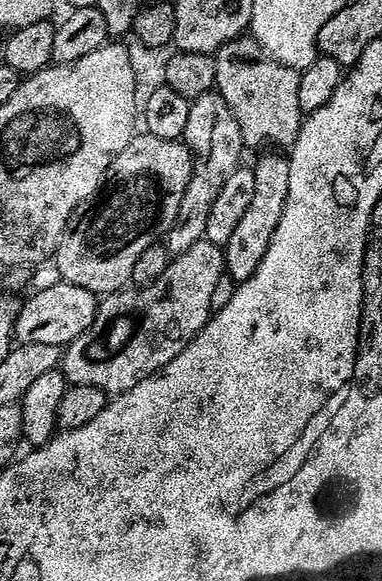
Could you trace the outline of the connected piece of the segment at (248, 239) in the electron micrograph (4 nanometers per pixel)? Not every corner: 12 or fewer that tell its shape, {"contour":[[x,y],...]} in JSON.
{"contour":[[279,152],[253,162],[253,200],[222,247],[244,282],[261,264],[289,192]]}

